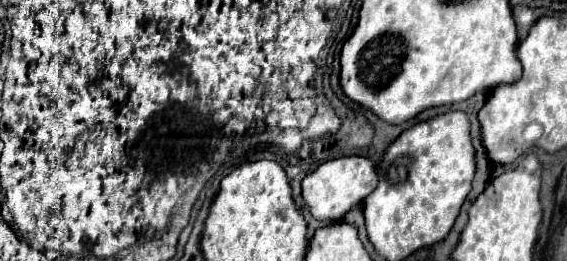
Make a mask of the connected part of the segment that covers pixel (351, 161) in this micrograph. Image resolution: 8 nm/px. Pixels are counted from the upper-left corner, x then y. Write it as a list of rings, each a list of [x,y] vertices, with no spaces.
[[[351,155],[325,161],[303,179],[303,199],[309,213],[319,221],[341,221],[355,205],[359,205],[377,187],[377,173],[367,157]]]

